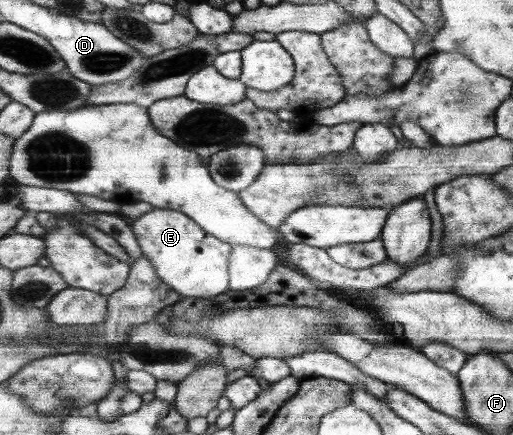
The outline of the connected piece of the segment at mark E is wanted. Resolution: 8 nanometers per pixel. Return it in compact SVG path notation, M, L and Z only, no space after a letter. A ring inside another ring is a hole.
M156 208L140 219L132 220L146 257L156 266L159 280L182 297L214 297L229 289L229 259L232 245L204 231L183 211Z

